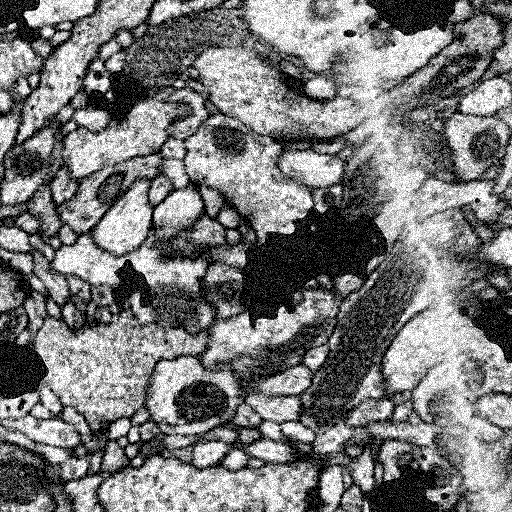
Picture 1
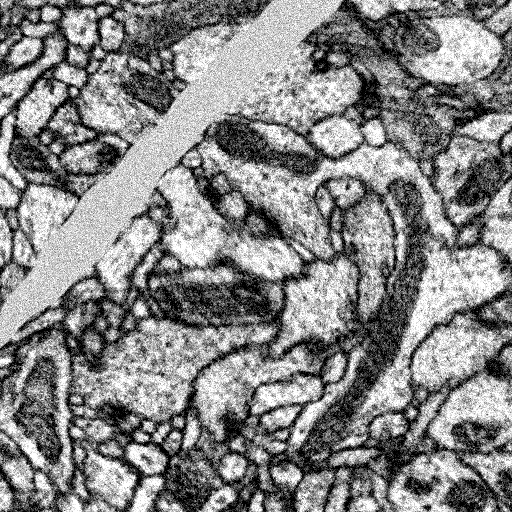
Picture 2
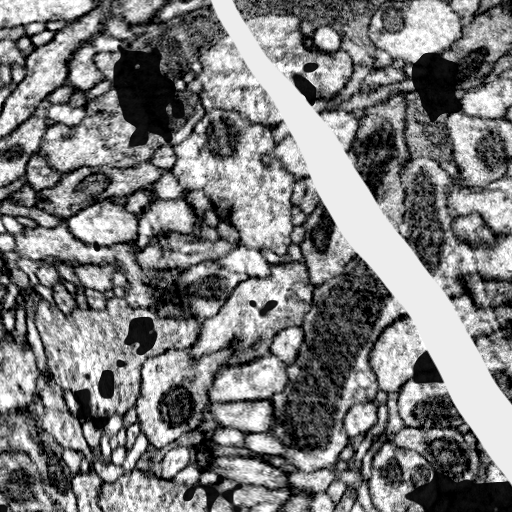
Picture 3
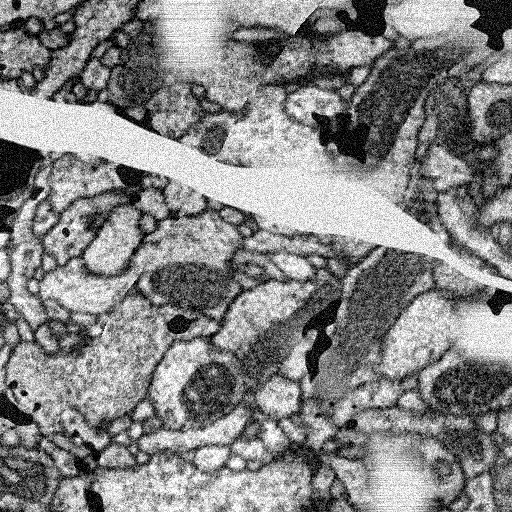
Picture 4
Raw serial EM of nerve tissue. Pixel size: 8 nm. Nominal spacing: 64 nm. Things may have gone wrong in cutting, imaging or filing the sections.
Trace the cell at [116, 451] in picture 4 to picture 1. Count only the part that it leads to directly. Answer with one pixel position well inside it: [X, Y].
[114, 460]

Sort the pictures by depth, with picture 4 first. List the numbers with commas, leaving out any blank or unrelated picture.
4, 1, 3, 2

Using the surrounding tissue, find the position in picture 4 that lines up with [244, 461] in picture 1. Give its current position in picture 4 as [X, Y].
[242, 464]

